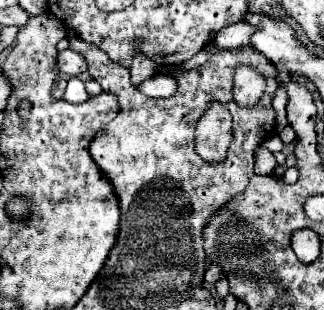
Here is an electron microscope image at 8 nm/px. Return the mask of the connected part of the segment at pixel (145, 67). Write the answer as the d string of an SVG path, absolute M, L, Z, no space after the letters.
M140 54L140 56L134 58L129 70L131 82L134 88L138 88L144 80L148 80L148 78L152 78L156 74L156 64L152 64L152 60L148 60L144 54Z

